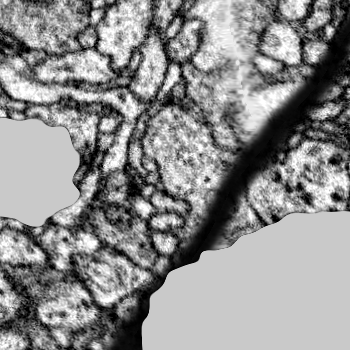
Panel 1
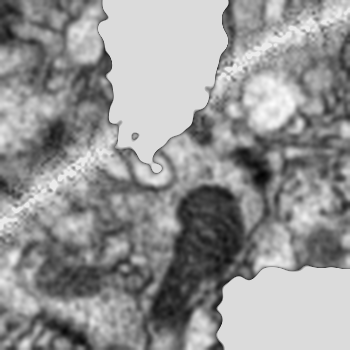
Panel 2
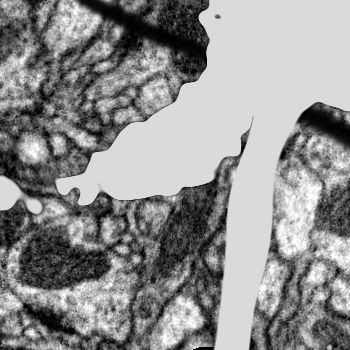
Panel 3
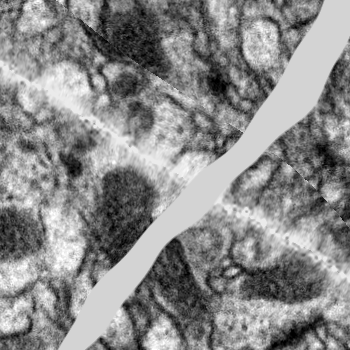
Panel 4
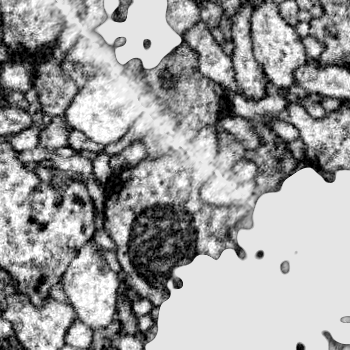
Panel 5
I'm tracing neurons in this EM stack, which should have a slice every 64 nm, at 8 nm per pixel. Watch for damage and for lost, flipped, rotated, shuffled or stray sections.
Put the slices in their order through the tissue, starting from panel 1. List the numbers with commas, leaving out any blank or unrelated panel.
1, 5, 2, 4, 3

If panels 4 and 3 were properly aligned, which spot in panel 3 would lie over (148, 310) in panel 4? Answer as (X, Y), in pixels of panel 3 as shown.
(197, 283)

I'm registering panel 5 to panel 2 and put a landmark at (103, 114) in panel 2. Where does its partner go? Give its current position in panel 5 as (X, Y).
(267, 135)

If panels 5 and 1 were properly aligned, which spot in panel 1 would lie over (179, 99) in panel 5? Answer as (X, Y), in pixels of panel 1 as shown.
(219, 91)

